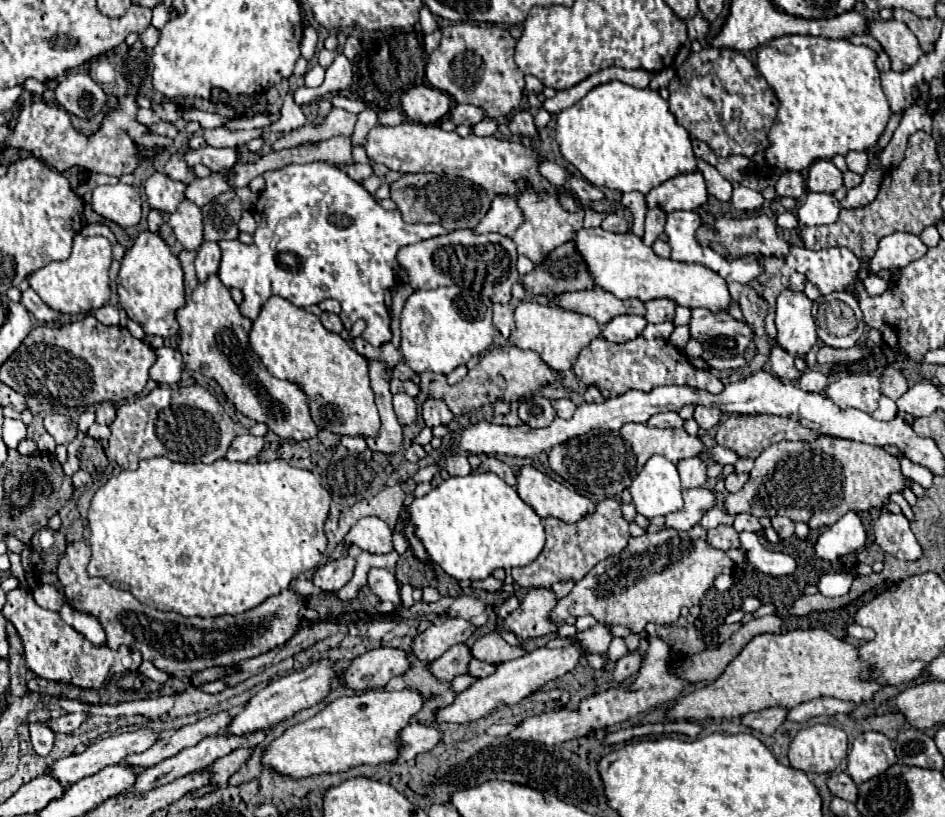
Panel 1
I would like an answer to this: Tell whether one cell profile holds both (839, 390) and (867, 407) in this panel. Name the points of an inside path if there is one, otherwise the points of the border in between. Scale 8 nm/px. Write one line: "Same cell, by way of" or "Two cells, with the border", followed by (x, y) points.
Same cell, by way of (853, 398)

